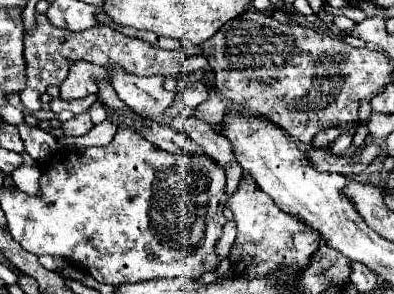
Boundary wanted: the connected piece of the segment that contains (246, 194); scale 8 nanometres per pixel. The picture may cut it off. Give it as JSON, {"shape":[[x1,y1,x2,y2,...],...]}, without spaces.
{"shape":[[243,174,237,192,227,200,227,208,233,212,237,224,237,240,229,254,233,272,241,272,243,276,251,278,267,276,279,266,299,270,309,264,311,256,315,254,315,248,319,248,319,232,307,228,307,224,277,208,275,202,259,190,259,186,249,174]]}

